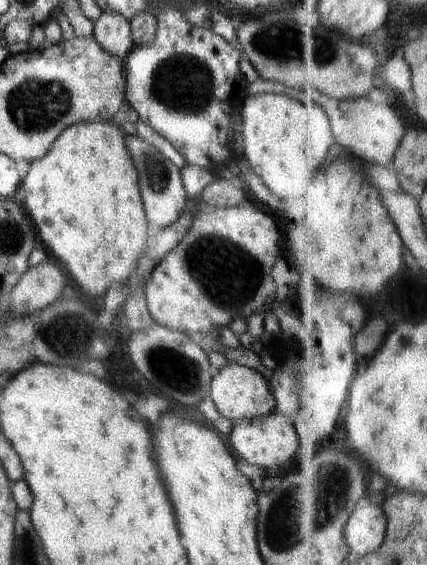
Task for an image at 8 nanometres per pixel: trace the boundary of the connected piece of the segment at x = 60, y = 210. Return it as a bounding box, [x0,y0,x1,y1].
[21,122,148,297]

